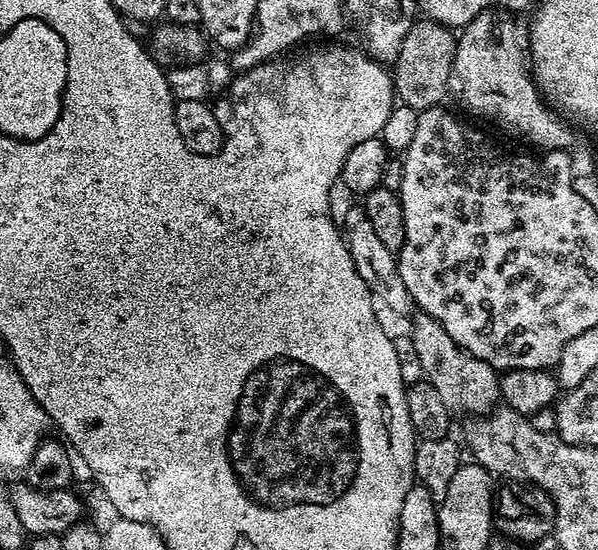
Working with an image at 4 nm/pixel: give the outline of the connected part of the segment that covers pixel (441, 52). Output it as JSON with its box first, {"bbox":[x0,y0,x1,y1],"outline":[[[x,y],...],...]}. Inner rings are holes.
{"bbox":[395,19,457,111],"outline":[[[428,19],[414,20],[411,31],[407,31],[407,39],[403,39],[403,47],[395,62],[395,93],[400,104],[409,105],[418,111],[438,108],[444,102],[441,100],[450,96],[449,80],[456,50],[457,37],[454,30],[450,29],[448,25],[440,25]]]}

